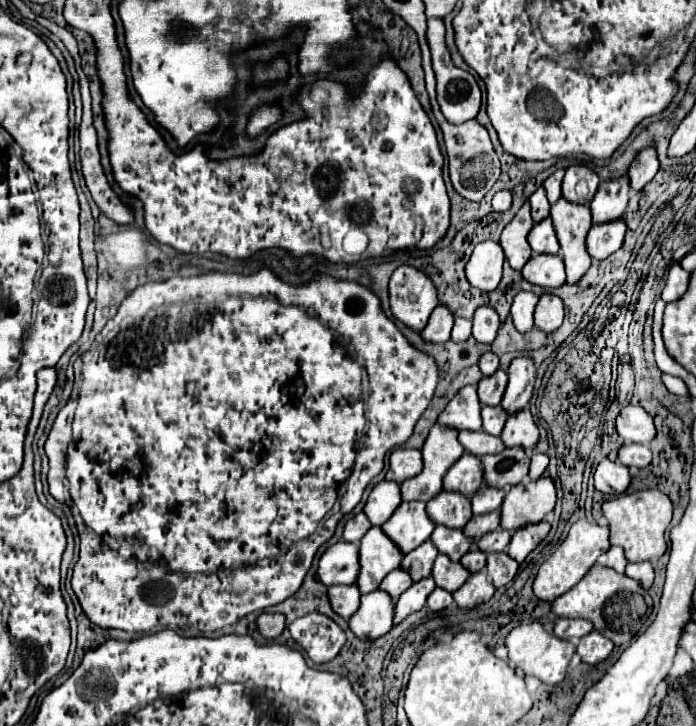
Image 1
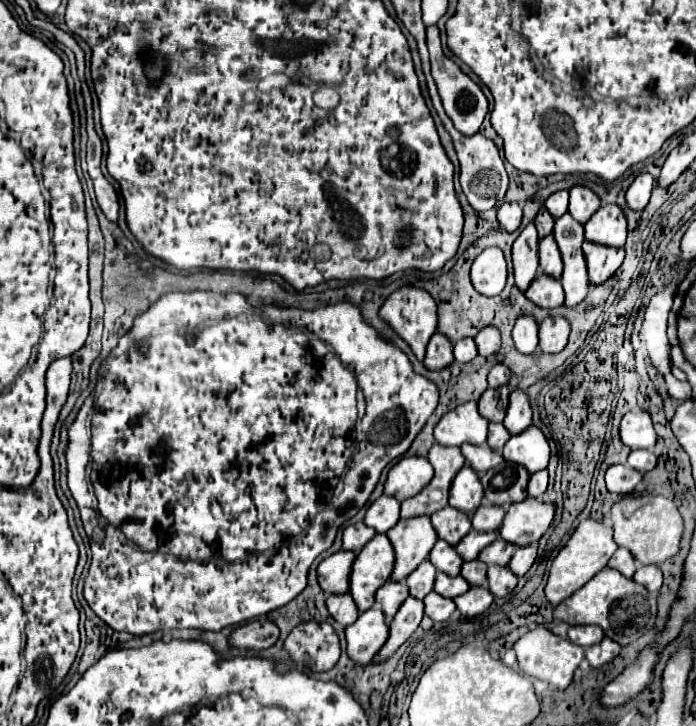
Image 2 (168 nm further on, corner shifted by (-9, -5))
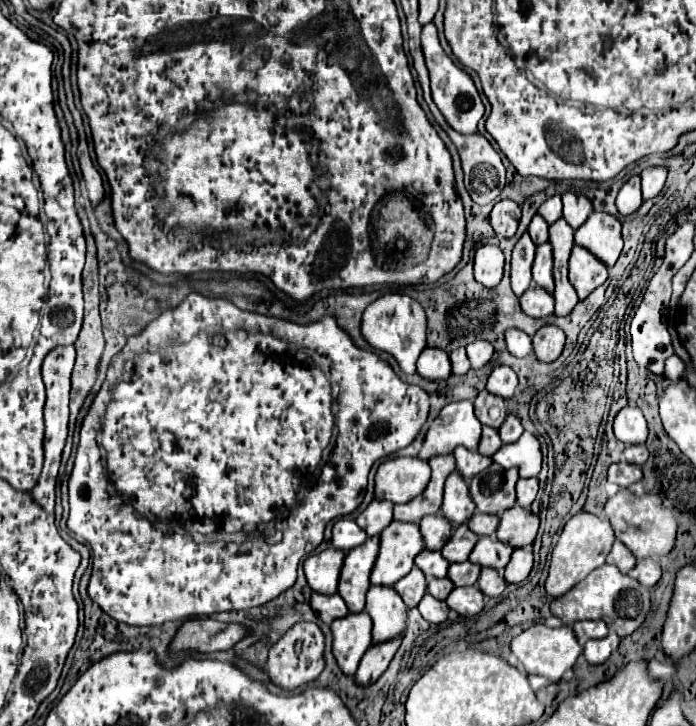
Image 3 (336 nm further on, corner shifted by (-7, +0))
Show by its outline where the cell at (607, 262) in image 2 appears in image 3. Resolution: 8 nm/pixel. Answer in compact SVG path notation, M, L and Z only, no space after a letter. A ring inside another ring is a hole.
M574 247L568 261L568 279L578 293L578 299L584 301L592 289L600 287L608 279L608 267L602 265L592 253L582 247Z

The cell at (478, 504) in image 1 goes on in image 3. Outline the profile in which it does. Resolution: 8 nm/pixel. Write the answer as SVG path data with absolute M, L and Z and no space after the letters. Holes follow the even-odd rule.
M476 511L474 517L470 517L470 521L468 521L466 525L468 525L468 529L470 529L472 533L476 533L478 537L484 537L484 535L496 533L496 529L498 529L498 517Z

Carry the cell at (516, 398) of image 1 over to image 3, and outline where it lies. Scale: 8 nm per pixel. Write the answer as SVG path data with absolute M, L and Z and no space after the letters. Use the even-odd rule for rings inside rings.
M508 415L506 421L502 423L502 427L498 429L498 433L500 433L502 443L514 443L514 441L520 439L520 435L524 433L524 429L522 429L522 423L520 423L518 417Z

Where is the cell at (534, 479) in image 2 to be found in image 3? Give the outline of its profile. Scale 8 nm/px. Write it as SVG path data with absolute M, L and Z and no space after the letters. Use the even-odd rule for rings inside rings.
M520 479L516 485L516 505L528 509L538 493L538 479Z

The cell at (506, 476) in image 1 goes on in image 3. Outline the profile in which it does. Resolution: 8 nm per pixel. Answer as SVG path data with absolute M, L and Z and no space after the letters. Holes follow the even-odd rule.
M490 465L470 481L470 497L480 513L502 515L516 503L516 481L518 469L502 469Z

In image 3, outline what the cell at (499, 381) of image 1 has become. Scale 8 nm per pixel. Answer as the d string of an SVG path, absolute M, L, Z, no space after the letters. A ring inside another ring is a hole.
M482 391L476 401L474 401L474 409L476 409L476 417L482 425L494 427L498 429L502 425L502 421L506 419L506 401L502 397L490 395L488 391Z

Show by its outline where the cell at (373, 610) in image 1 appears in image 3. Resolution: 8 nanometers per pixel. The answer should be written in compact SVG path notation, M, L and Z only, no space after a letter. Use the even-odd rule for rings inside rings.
M348 613L332 625L332 655L344 675L354 675L372 639L372 621L366 613Z

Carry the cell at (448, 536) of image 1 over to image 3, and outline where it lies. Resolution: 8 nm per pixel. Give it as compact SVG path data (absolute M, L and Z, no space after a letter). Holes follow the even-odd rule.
M420 551L414 559L414 565L426 575L426 579L430 577L446 577L446 571L448 571L448 561L440 555L440 551Z

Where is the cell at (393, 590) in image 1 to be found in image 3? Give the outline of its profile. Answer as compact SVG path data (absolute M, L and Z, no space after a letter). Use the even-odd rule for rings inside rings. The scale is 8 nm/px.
M370 587L366 595L366 609L364 609L374 627L372 627L372 645L376 643L386 643L398 635L404 633L406 629L406 619L408 619L408 609L398 597L398 593L392 587Z

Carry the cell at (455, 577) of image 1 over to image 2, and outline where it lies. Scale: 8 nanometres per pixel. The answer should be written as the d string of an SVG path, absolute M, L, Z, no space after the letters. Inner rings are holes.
M436 574L436 584L434 584L434 592L438 592L440 596L446 598L456 598L460 594L464 594L468 590L468 582L464 582L462 576L448 576L448 574Z

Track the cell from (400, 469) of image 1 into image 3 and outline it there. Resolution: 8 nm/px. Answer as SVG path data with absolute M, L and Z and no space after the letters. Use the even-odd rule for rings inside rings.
M394 457L380 463L374 481L374 497L378 501L408 503L426 489L430 465L418 457Z

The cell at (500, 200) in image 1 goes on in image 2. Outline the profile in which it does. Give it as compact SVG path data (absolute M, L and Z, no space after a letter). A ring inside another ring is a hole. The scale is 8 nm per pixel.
M504 202L498 208L498 222L508 230L514 232L520 226L522 220L522 208L516 202Z

